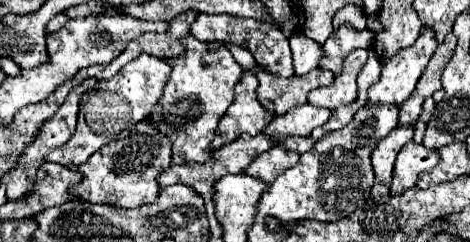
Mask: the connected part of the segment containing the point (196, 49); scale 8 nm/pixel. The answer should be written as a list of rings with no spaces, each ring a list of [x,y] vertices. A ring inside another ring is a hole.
[[[185,35],[179,41],[185,47],[185,53],[181,53],[179,57],[165,59],[171,65],[171,75],[165,83],[161,99],[149,113],[149,121],[157,131],[169,137],[173,147],[173,163],[203,163],[211,157],[209,143],[215,137],[219,119],[235,99],[233,87],[241,81],[243,69],[231,57],[225,45],[215,51],[209,51],[209,45],[197,41],[193,35]]]

